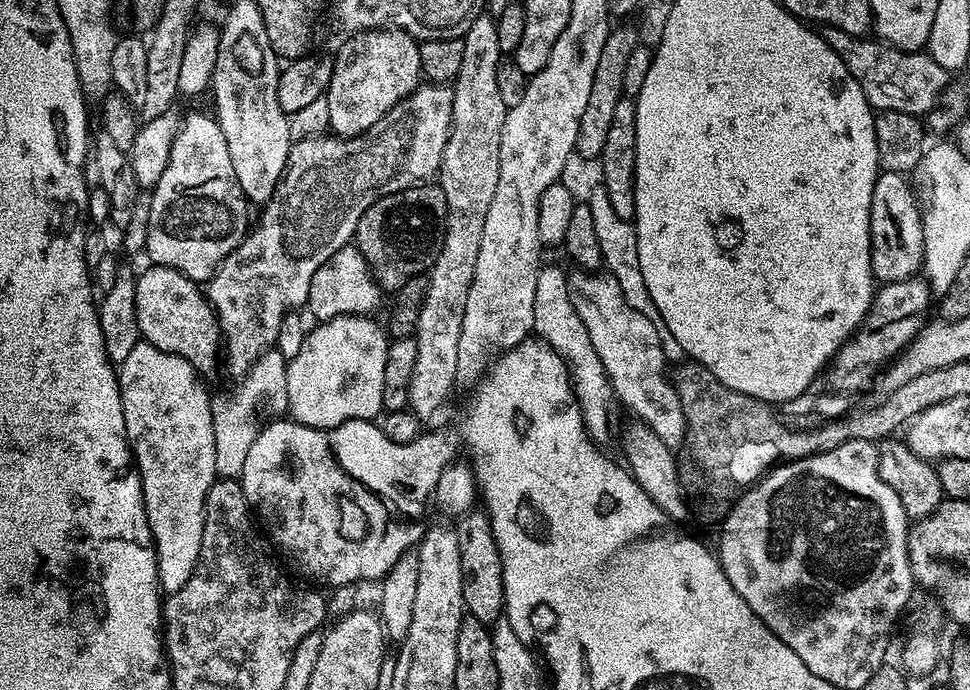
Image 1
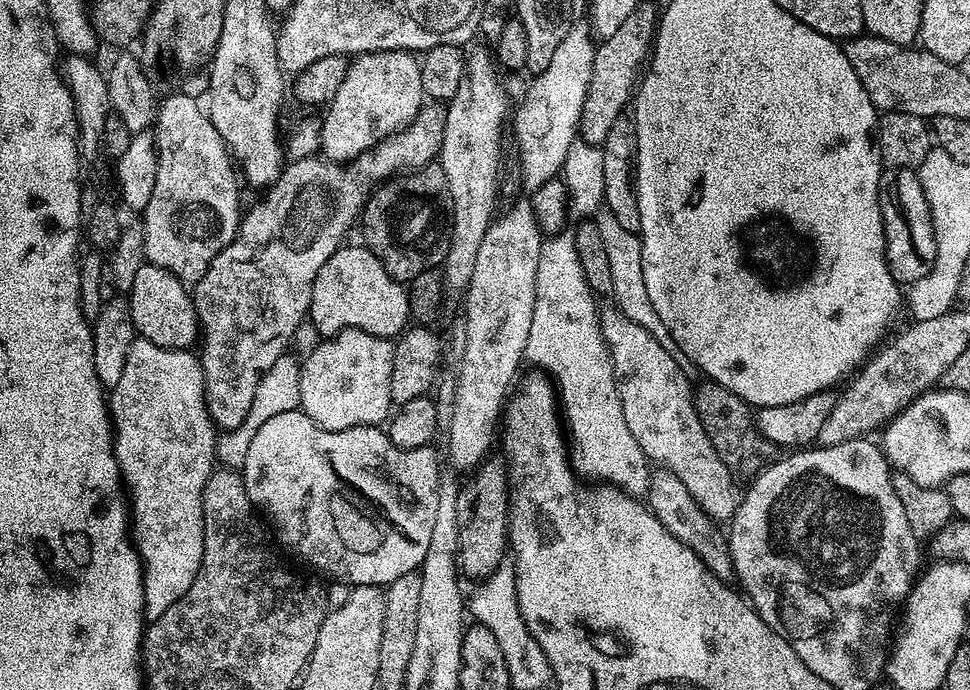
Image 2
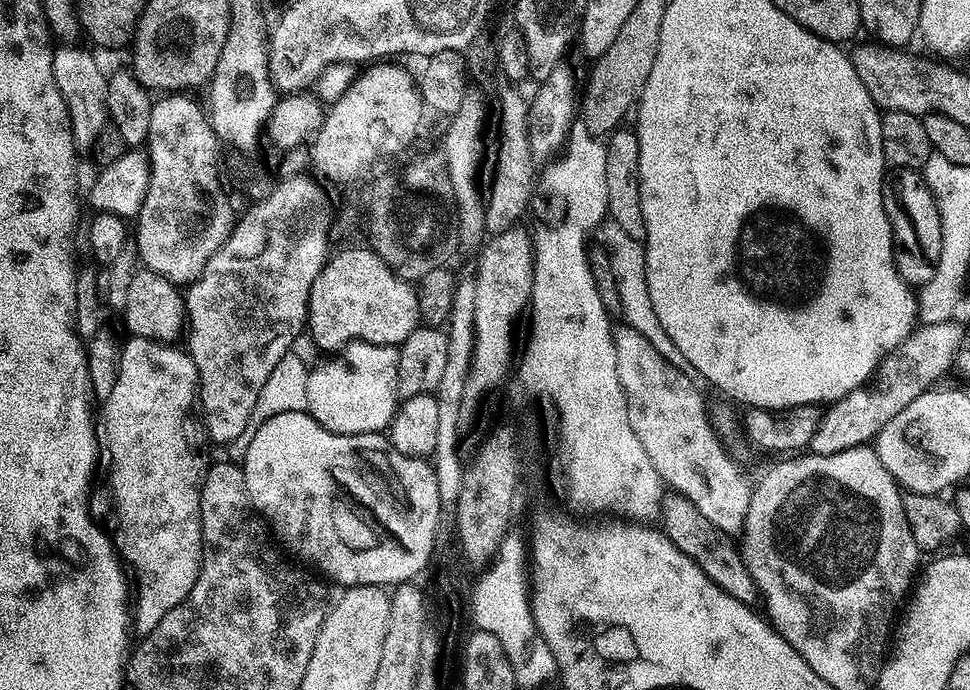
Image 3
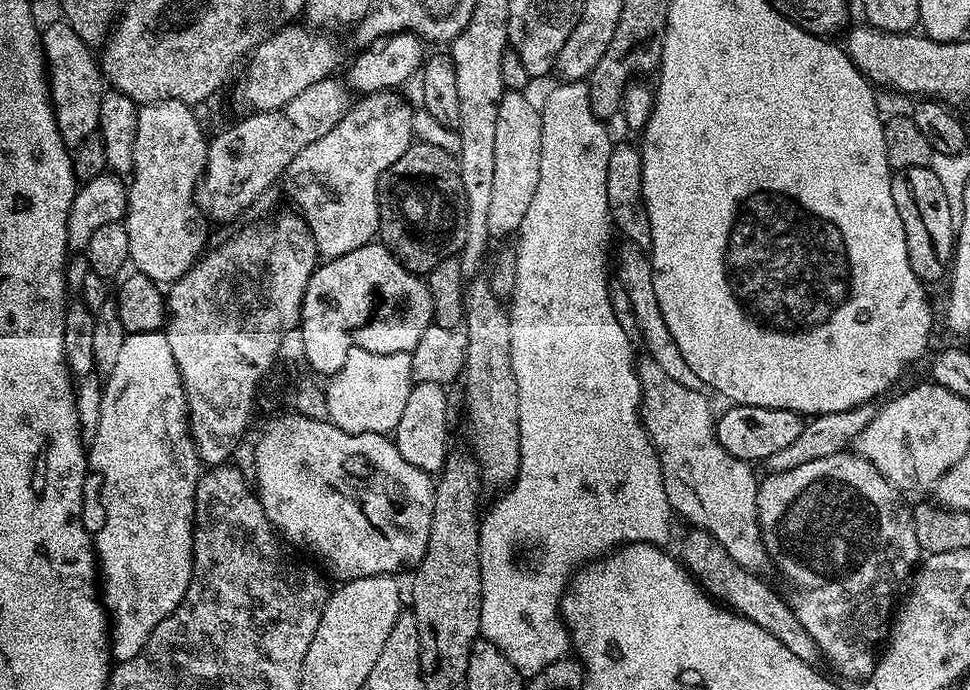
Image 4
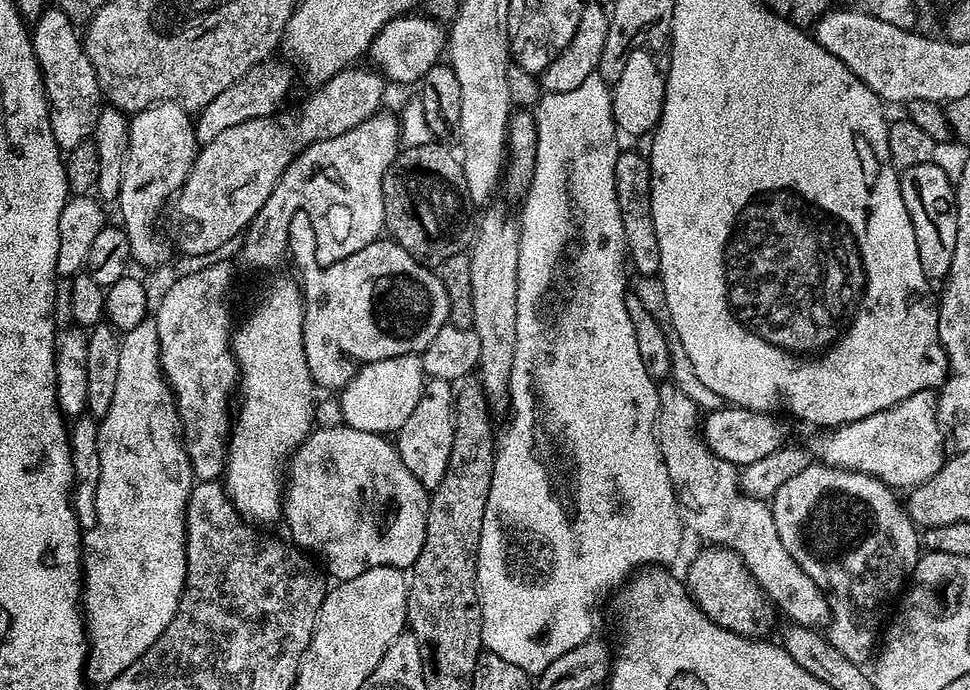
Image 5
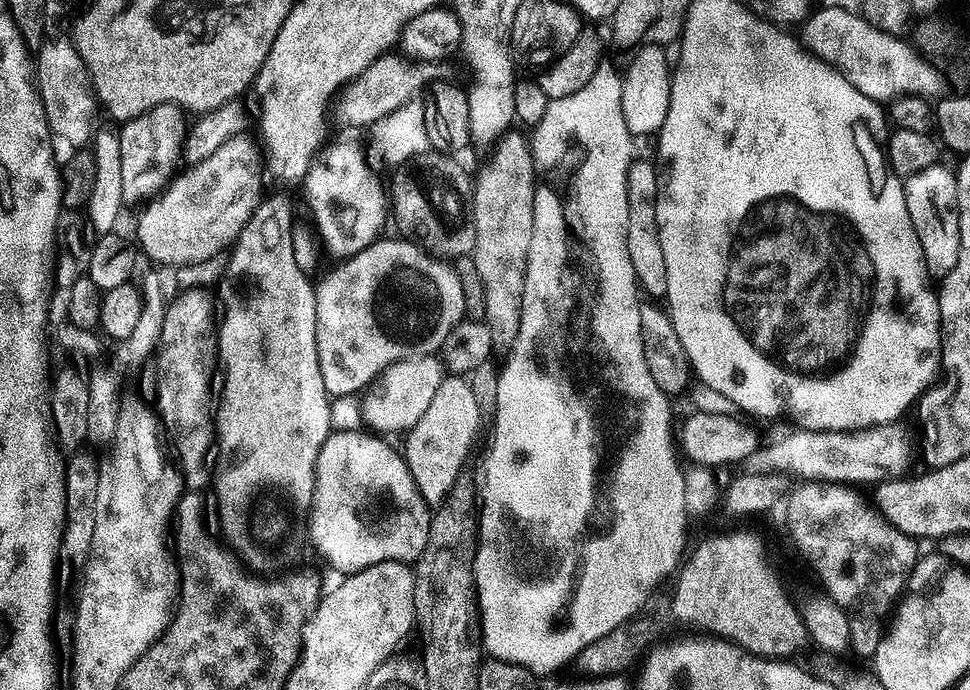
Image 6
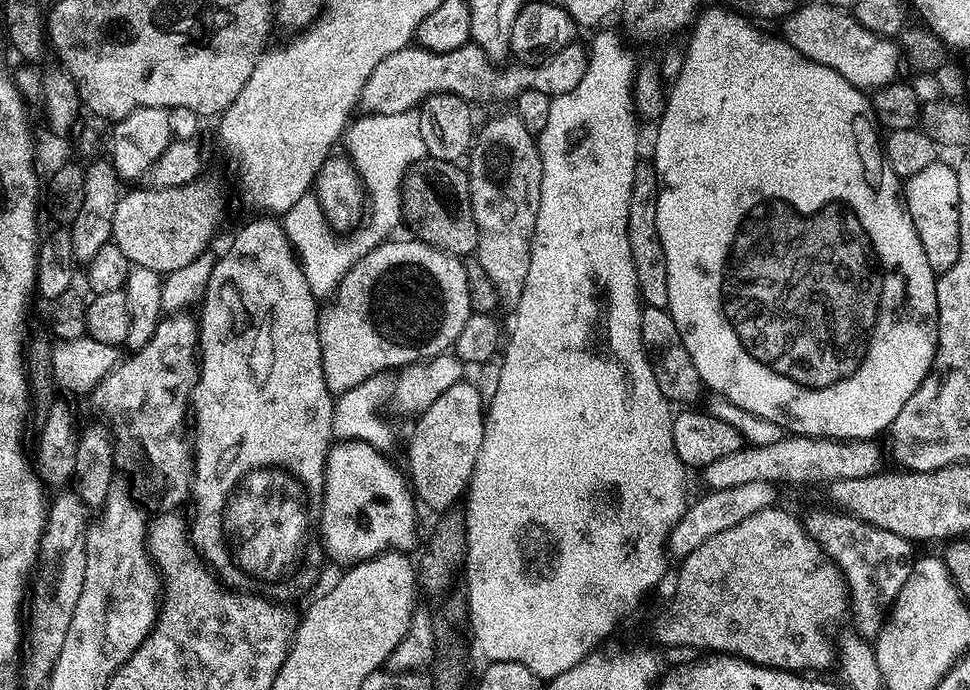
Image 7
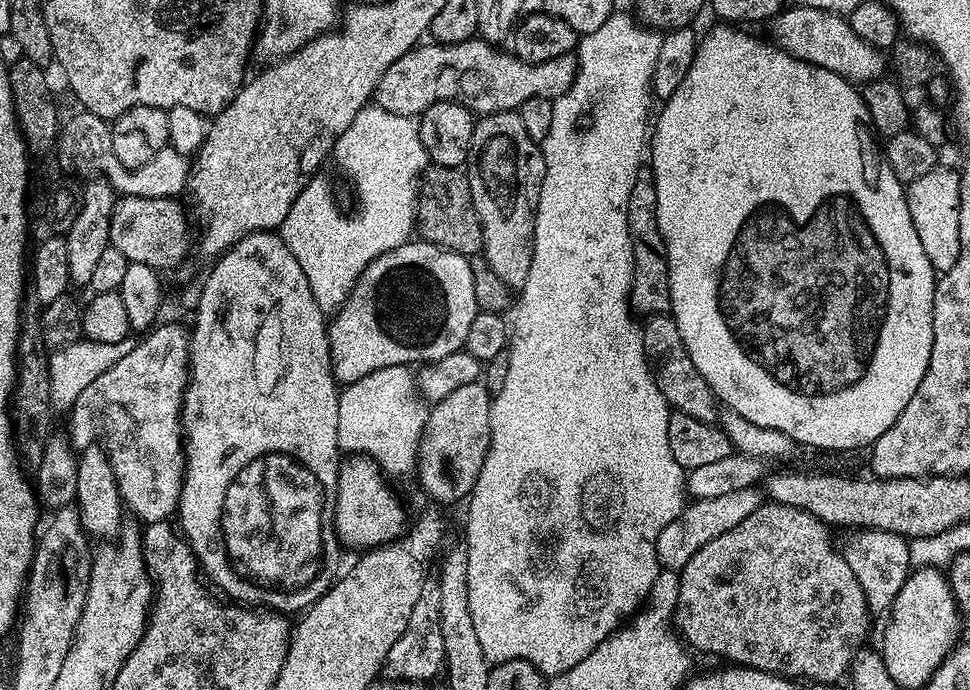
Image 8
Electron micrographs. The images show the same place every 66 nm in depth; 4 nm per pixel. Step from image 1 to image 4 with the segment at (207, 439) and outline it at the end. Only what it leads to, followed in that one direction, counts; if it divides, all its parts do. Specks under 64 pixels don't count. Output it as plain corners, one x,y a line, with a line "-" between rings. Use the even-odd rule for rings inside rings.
163,331
159,332
129,332
119,351
118,362
115,363
112,372
107,373
103,383
101,394
101,417
98,423
98,432
86,452
88,463
102,476
101,502
105,507
105,522
102,530
94,533
94,547
98,561
98,572
102,577
102,603
110,613
110,656
113,661
129,660
146,646
146,638
154,634
154,626
166,618
186,594
192,577
192,523
194,522
194,494
200,481
202,465
200,456
196,452
196,443
192,440
192,429
188,426
188,403
184,393
182,374
178,370
178,362
174,360
174,354
170,351
170,342

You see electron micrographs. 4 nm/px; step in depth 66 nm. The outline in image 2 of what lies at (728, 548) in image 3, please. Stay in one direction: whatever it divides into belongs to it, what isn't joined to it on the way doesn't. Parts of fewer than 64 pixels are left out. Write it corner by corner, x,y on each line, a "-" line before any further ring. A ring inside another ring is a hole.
657,469
649,479
646,502
649,511
653,512
658,520
662,522
662,526
666,527
666,530
669,530
670,534
678,539
678,542
682,542
684,546
689,547
690,550
698,554
699,560
716,577
725,582
733,579
734,569
725,529
712,517
705,514
705,511
702,510
680,478
669,472
669,470

